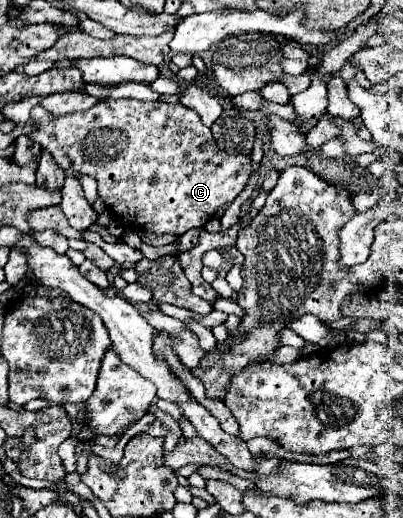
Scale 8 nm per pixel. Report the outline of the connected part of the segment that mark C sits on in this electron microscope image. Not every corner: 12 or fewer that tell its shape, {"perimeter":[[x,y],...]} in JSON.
{"perimeter":[[108,98],[32,140],[124,228],[182,236],[242,192],[182,104]]}

